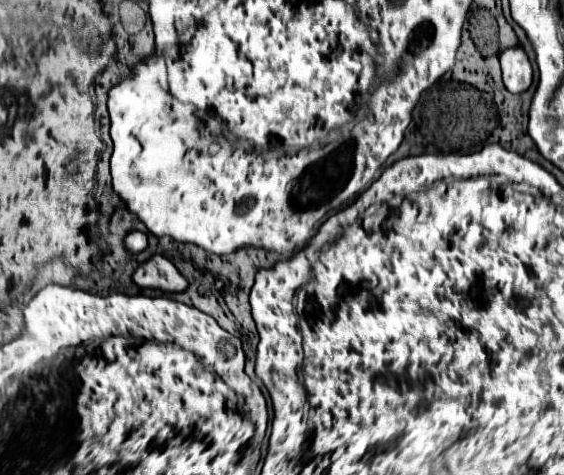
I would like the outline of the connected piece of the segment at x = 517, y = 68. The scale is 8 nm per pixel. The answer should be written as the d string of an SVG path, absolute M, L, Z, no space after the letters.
M521 46L505 48L499 54L501 70L503 70L503 82L511 94L525 92L533 82L533 68L529 62L529 56Z

